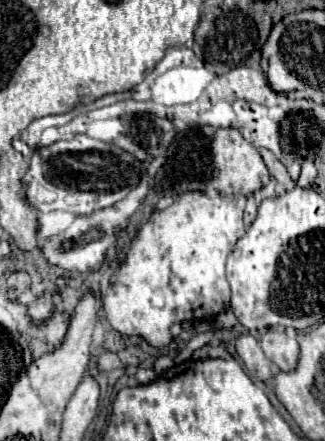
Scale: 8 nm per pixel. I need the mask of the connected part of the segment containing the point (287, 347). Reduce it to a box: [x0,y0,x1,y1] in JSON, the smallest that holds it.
[260,328,300,372]

